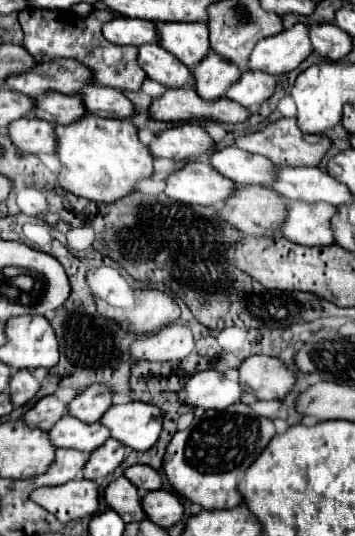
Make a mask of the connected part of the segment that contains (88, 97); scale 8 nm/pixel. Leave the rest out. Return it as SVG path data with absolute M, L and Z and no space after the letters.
M99 84L83 86L77 96L83 100L87 112L105 118L129 118L133 114L133 104L117 88L107 88Z

